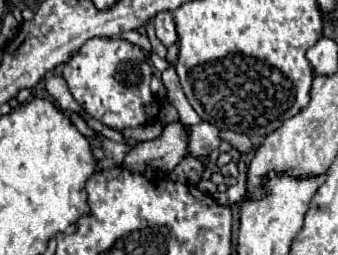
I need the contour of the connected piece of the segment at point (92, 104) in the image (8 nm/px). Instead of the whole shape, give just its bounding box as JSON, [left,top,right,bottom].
[61,37,159,129]

